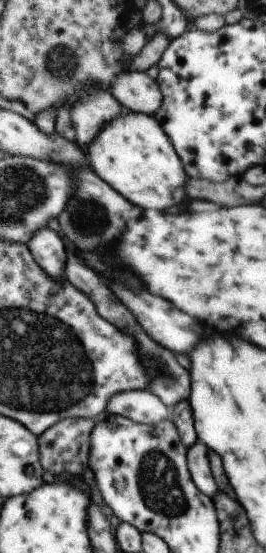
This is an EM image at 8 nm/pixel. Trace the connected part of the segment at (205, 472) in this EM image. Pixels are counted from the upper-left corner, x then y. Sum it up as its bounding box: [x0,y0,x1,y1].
[187,440,219,497]

